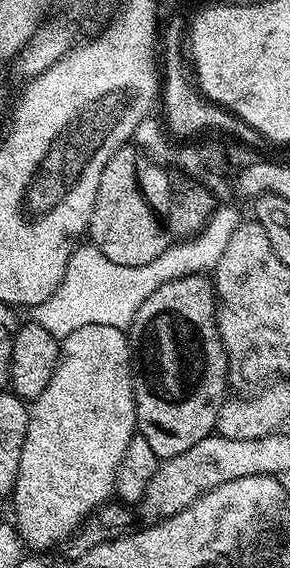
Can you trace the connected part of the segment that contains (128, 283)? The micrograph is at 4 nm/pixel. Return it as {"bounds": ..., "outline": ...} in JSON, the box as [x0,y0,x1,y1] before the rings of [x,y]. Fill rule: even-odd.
{"bounds":[32,206,243,338],"outline":[[[218,206],[214,207],[200,232],[192,238],[170,243],[168,250],[159,254],[155,262],[147,262],[147,266],[119,266],[94,248],[92,243],[82,243],[70,254],[67,270],[51,298],[32,309],[32,319],[58,338],[75,334],[75,330],[83,330],[83,326],[128,329],[143,302],[165,283],[216,269],[219,258],[223,258],[223,250],[227,250],[227,242],[231,242],[231,234],[235,234],[242,223],[243,216],[235,209],[229,208],[224,212]]]}

